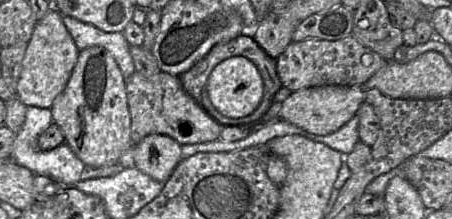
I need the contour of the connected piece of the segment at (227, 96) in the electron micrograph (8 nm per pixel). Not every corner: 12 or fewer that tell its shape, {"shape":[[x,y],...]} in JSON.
{"shape":[[244,56],[220,62],[206,92],[224,116],[259,106],[264,85]]}

